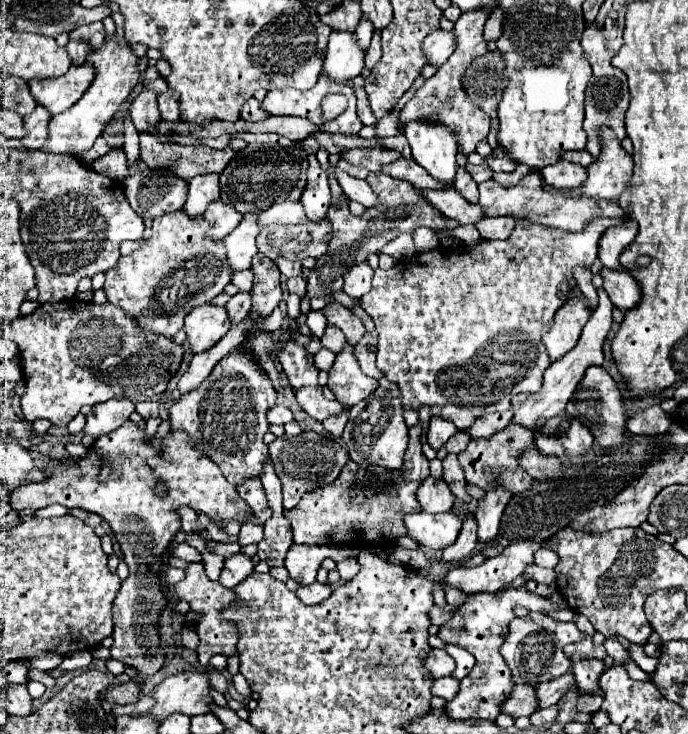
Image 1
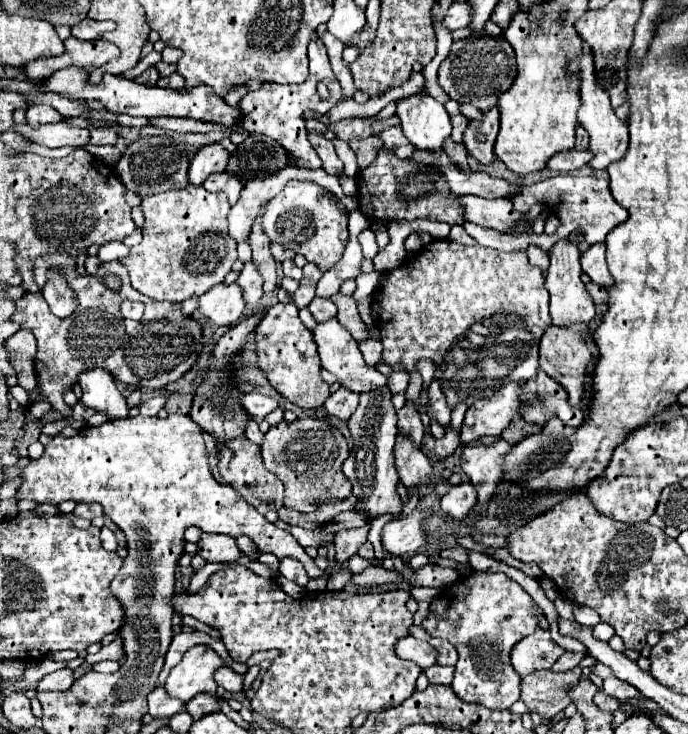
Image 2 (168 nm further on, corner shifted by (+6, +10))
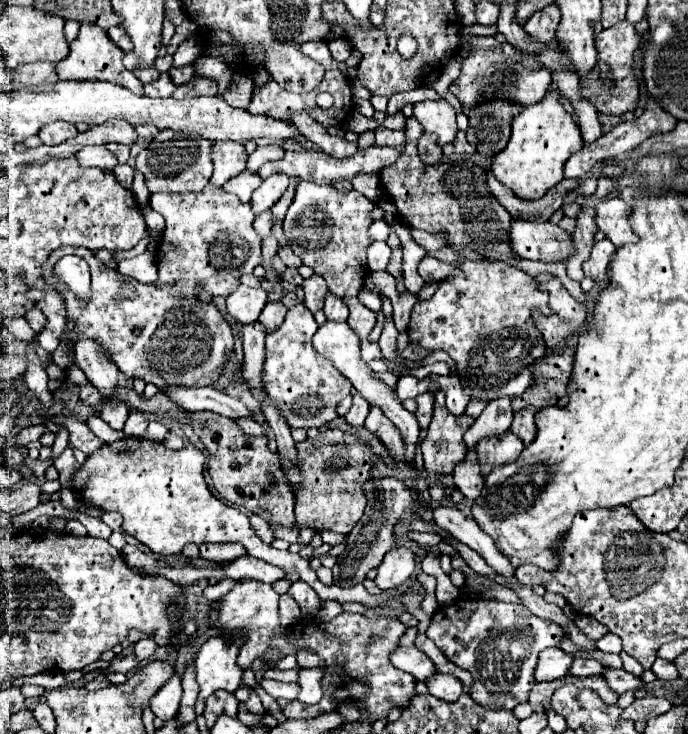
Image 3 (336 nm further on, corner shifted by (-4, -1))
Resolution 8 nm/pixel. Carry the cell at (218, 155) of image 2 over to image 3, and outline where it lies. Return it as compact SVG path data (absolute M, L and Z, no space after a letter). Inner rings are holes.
M212 142L212 162L214 162L214 174L210 178L212 184L222 186L232 176L240 174L246 168L246 148L244 144L232 144L232 142Z

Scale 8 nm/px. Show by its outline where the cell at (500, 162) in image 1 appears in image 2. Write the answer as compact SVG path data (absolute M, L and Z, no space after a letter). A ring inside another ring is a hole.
M490 109L482 117L484 121L478 125L478 121L470 121L466 133L464 133L464 145L468 149L468 155L474 157L480 165L490 165L494 155L494 143L498 137L498 109Z

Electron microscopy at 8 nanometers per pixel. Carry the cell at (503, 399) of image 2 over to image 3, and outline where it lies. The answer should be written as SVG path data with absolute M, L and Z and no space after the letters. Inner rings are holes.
M496 398L488 402L488 406L482 410L482 414L476 418L472 428L464 434L464 444L468 448L474 448L480 438L484 436L500 436L506 430L510 430L512 424L512 408L510 398Z

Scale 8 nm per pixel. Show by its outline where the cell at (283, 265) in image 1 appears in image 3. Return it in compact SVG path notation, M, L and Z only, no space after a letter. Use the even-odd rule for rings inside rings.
M288 246L280 248L280 250L278 250L278 256L280 256L280 260L282 260L286 266L294 266L294 268L298 268L298 266L302 264L300 258L296 258L296 254L294 254Z

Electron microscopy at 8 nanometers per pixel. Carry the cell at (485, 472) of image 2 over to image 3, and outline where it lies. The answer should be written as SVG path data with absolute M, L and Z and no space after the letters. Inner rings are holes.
M504 432L502 436L486 436L478 442L476 446L478 454L480 454L480 460L486 462L482 464L482 470L484 470L484 476L490 474L492 468L500 466L500 464L508 464L508 462L514 462L520 452L524 450L524 444L520 440L520 436L516 436L514 432Z

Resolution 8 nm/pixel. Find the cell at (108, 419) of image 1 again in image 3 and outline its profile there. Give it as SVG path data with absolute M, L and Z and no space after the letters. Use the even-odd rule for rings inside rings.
M80 338L74 344L74 354L76 354L76 366L86 374L86 378L100 390L100 396L112 398L112 390L118 382L118 368L116 364L108 358L106 348L100 346L100 342L92 338Z

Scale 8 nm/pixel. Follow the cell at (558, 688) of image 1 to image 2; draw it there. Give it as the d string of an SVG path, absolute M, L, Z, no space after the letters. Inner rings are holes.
M564 653L556 663L554 663L554 671L558 673L562 673L562 671L570 671L570 669L574 669L578 663L580 663L580 659L582 659L584 655L580 655L580 653Z

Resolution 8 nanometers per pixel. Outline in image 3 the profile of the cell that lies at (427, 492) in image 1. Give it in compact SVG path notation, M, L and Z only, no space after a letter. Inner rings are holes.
M378 406L370 408L370 414L368 414L364 426L384 442L384 446L392 452L392 456L396 460L404 462L404 442L402 442L400 430L390 422L390 418Z

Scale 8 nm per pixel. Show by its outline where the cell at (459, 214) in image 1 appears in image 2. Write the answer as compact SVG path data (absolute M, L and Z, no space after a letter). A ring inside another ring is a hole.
M456 195L456 201L462 207L462 215L466 221L484 225L488 229L496 229L506 233L514 221L522 219L524 215L514 211L508 199L484 199L476 195Z

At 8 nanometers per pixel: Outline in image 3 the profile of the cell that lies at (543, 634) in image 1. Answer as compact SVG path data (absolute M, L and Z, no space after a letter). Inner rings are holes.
M546 648L540 652L538 666L536 666L536 682L552 682L564 678L570 670L572 656L562 652L560 648Z

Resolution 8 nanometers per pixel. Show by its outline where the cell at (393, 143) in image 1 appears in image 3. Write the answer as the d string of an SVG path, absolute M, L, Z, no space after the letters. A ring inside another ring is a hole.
M376 112L374 118L378 120L380 126L384 128L392 128L392 130L398 130L398 128L404 128L406 126L406 118L402 112L396 112L396 114L388 114L388 112Z

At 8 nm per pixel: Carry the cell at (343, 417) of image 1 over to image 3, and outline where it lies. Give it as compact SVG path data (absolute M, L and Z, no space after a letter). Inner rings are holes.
M354 394L352 398L354 400L352 400L352 408L346 414L346 422L350 426L364 426L364 420L366 420L366 416L370 412L370 404L360 394Z

